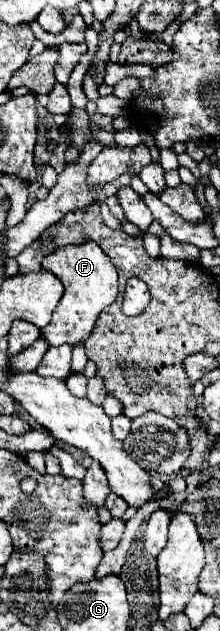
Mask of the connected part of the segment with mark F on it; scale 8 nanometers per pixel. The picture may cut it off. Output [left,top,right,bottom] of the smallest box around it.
[41,240,117,346]

